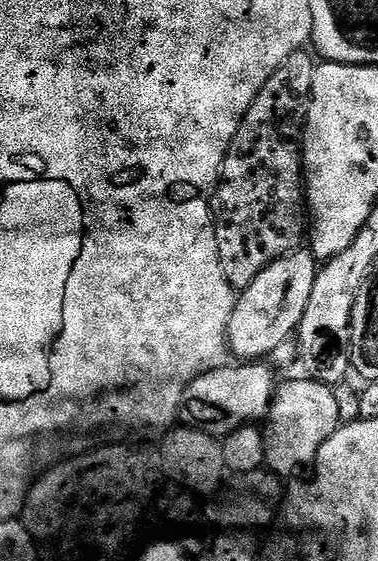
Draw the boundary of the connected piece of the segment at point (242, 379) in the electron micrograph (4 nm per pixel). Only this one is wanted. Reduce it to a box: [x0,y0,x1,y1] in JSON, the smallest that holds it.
[177,362,276,434]

